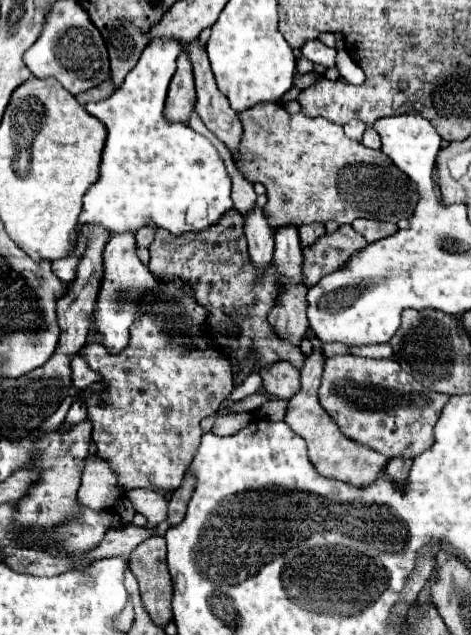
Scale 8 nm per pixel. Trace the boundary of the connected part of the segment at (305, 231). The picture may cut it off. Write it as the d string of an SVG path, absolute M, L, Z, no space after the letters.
M306 223L306 225L300 225L298 231L300 231L302 245L312 245L320 235L326 233L324 223Z

